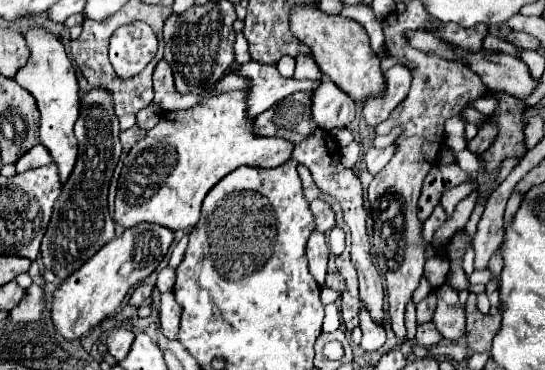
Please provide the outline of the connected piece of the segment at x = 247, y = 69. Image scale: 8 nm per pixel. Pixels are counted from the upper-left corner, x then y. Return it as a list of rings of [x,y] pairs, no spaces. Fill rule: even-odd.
[[[258,61],[244,63],[240,69],[240,75],[248,77],[252,83],[248,87],[248,115],[256,117],[258,113],[270,109],[276,101],[288,97],[296,91],[316,91],[320,81],[298,81],[298,79],[286,79],[278,73],[276,65],[264,65]]]

